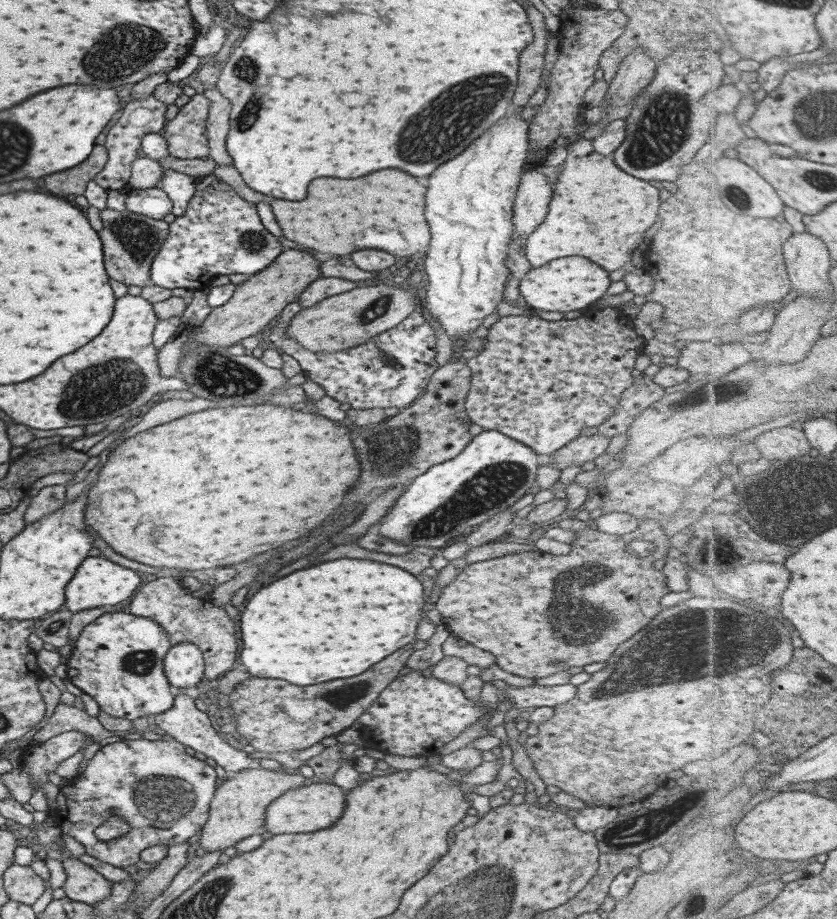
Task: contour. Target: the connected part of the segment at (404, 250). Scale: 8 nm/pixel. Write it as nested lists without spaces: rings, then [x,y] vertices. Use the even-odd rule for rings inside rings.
[[[379,170],[353,180],[335,180],[335,178],[311,180],[307,188],[307,196],[303,200],[299,202],[273,200],[270,210],[277,224],[281,226],[283,236],[287,240],[301,244],[303,248],[311,248],[335,256],[349,254],[355,250],[375,248],[395,256],[395,259],[408,258],[411,262],[415,252],[425,251],[425,246],[429,242],[427,222],[423,218],[423,194],[425,194],[425,186],[417,184],[413,176],[401,170]]]

